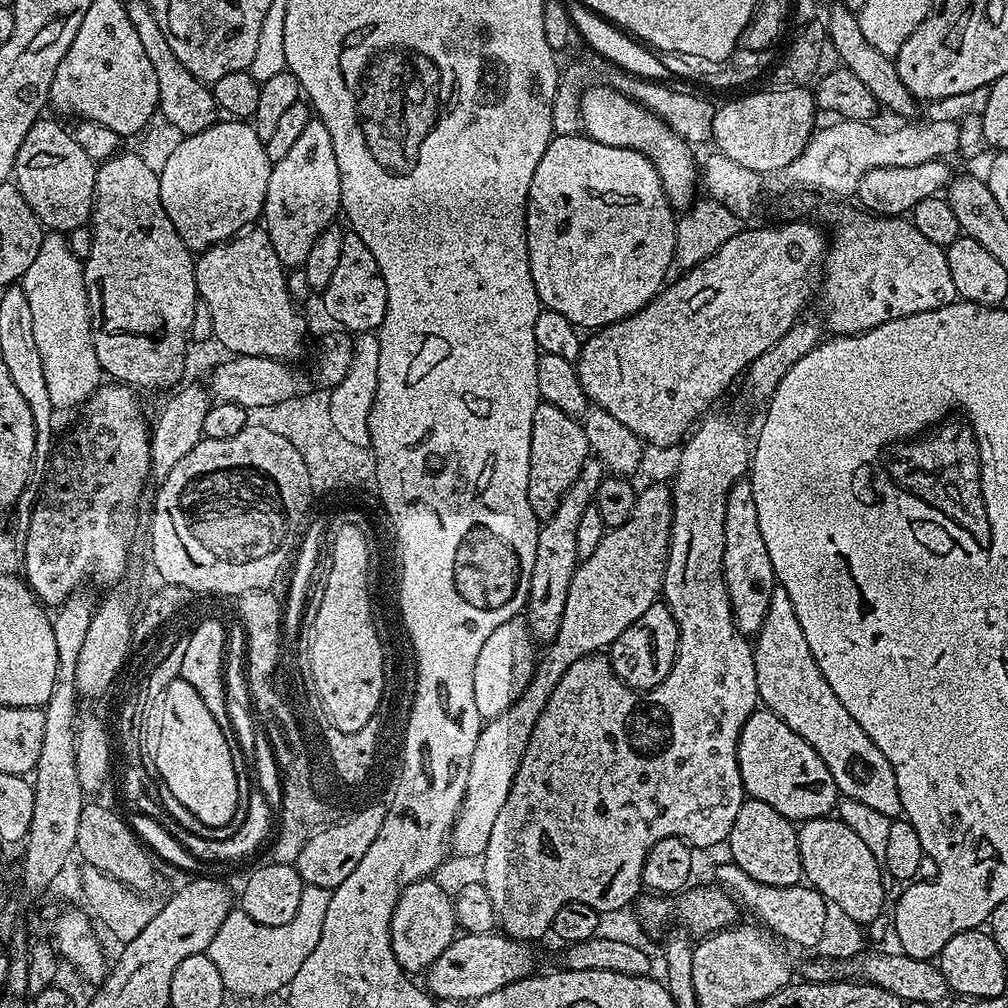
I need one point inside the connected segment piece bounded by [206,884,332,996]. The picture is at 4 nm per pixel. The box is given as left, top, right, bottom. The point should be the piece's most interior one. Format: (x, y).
(254, 960)

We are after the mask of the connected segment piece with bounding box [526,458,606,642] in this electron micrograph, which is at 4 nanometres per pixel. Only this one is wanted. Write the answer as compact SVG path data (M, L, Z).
M590 458L578 470L578 478L570 482L566 494L562 494L562 502L558 502L558 510L550 514L548 520L540 525L538 546L534 554L534 568L528 579L526 603L526 623L533 641L550 642L558 634L562 622L562 610L566 610L566 594L570 590L572 576L576 572L578 557L578 522L587 508L593 507L598 486L606 473L600 461Z

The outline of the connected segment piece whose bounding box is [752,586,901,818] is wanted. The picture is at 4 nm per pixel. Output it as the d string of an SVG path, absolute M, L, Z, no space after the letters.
M777 586L770 594L770 606L766 610L766 618L762 622L760 631L754 637L754 647L752 649L754 658L754 670L758 678L759 703L767 711L778 714L798 738L806 741L810 747L826 762L830 774L836 783L837 793L841 797L849 796L864 805L878 810L878 814L886 814L889 818L896 818L901 815L900 799L898 798L898 778L894 778L894 766L886 762L886 754L874 746L874 742L850 718L846 706L838 702L838 694L830 690L830 682L822 678L822 670L818 670L818 662L814 662L814 654L810 654L810 646L806 646L806 634L802 634L802 626L798 626L798 614L794 614L794 602L790 602L790 594L786 590Z

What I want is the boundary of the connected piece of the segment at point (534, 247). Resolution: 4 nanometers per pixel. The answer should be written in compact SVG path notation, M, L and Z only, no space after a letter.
M573 134L571 136L558 136L553 135L551 142L546 146L546 154L542 154L541 160L538 161L538 170L534 170L534 174L528 179L530 182L530 190L528 191L528 205L526 206L526 234L528 236L528 257L530 258L530 274L532 275L532 281L534 282L534 290L538 294L541 305L549 312L557 312L562 314L562 318L566 318L575 324L577 329L585 330L584 328L592 328L588 330L599 330L607 326L607 324L613 324L619 320L625 320L628 316L632 316L638 310L642 310L645 306L657 296L664 287L666 281L669 279L668 267L671 269L673 267L674 260L674 248L675 248L675 230L677 217L674 215L674 209L668 205L668 199L666 194L662 190L662 184L658 178L658 170L654 170L654 166L645 156L641 155L640 152L635 152L629 148L619 148L618 146L606 146L602 142L597 140L591 140L588 136L583 134Z

